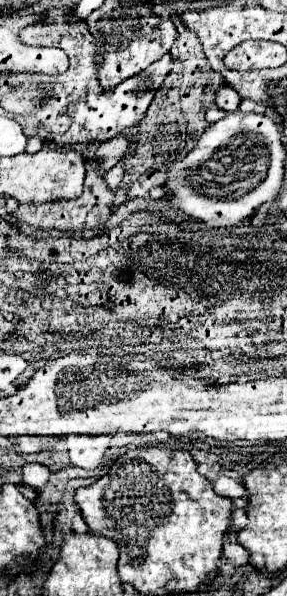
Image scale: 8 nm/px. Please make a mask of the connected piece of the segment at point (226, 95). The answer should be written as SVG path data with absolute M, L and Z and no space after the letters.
M223 85L223 87L217 91L215 105L217 105L219 109L223 109L223 111L237 111L239 103L241 103L241 97L239 97L239 93L237 93L233 87Z

